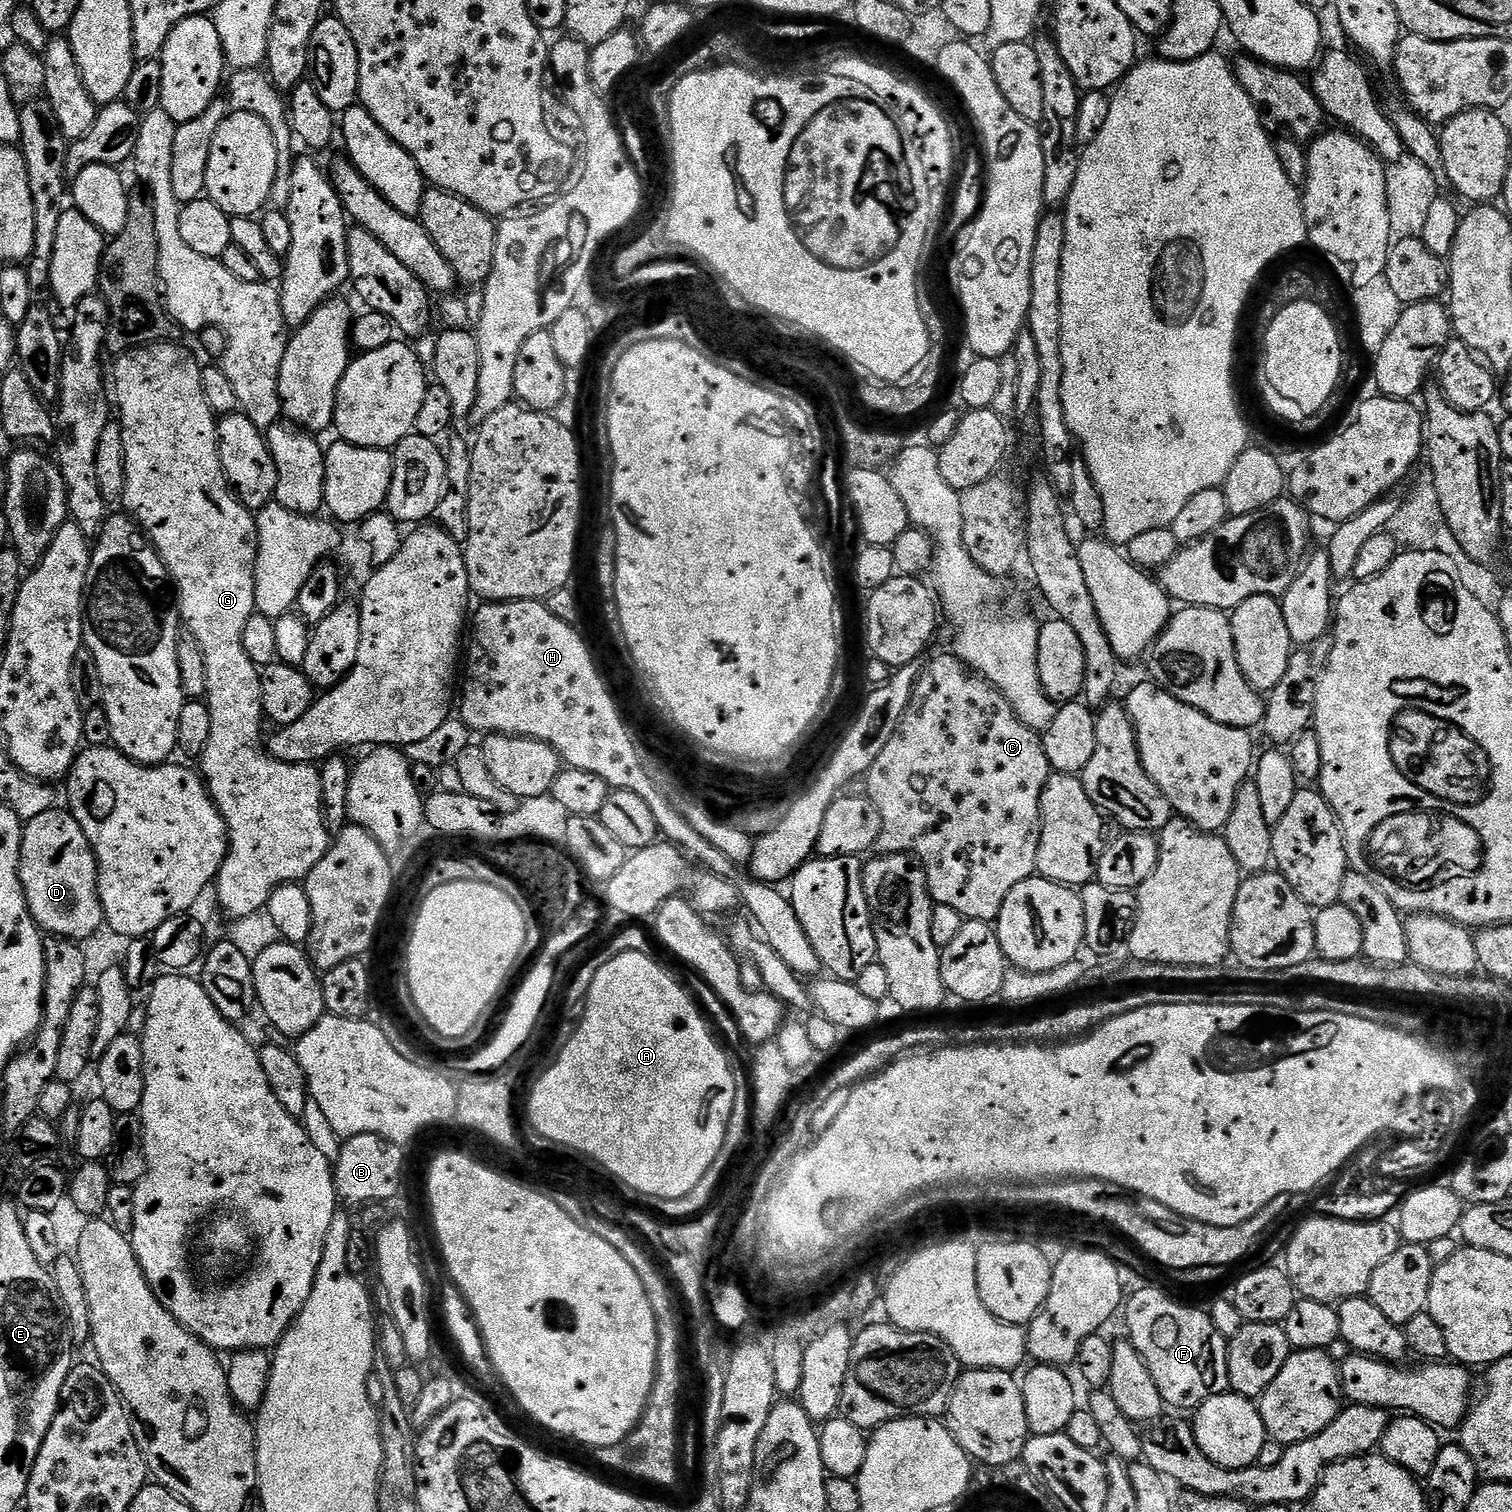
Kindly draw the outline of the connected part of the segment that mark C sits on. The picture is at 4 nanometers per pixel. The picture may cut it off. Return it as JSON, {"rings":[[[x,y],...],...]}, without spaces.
{"rings":[[[956,655],[936,656],[927,665],[921,667],[920,676],[912,691],[910,702],[906,706],[900,725],[894,730],[890,742],[882,746],[882,754],[874,758],[874,766],[866,773],[868,789],[866,795],[870,803],[876,807],[882,818],[882,830],[876,840],[875,851],[886,856],[907,854],[915,858],[926,874],[928,895],[933,905],[951,906],[958,910],[965,920],[986,920],[995,922],[1000,916],[1002,902],[1006,902],[1006,894],[1018,886],[1018,882],[1026,882],[1037,875],[1036,859],[1040,845],[1040,799],[1050,775],[1048,759],[1041,733],[1036,732],[1026,722],[1018,718],[1007,698],[988,680],[976,675],[965,667]]]}

